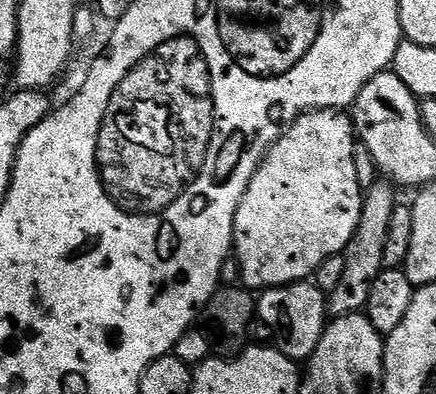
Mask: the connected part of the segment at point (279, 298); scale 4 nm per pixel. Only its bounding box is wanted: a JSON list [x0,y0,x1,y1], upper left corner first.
[255,280,327,364]

